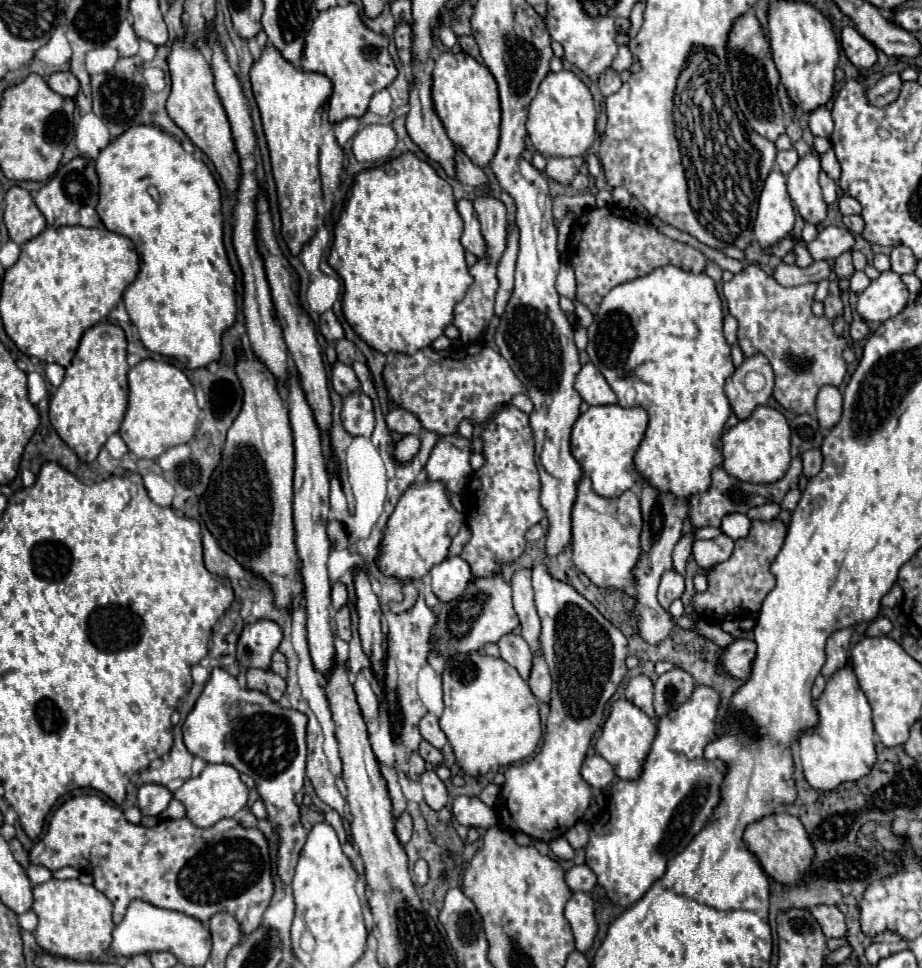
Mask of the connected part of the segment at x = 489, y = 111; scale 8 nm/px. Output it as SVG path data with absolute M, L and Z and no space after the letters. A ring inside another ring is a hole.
M466 52L440 54L436 58L432 76L434 108L446 128L448 138L456 146L460 146L476 166L488 166L488 162L496 154L500 138L500 98L494 76L484 64L480 64Z

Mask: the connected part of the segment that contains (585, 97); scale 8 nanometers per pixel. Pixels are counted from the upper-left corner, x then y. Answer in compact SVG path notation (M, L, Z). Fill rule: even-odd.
M570 70L548 72L536 98L528 106L528 136L534 148L546 156L584 156L596 138L596 108L588 86Z

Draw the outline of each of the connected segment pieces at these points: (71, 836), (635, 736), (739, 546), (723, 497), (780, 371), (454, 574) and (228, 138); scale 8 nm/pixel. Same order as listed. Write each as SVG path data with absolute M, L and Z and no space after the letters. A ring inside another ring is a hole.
M78 796L78 798L70 798L66 800L52 816L50 820L50 826L48 826L48 834L30 850L30 860L32 864L42 864L50 870L60 870L64 866L72 866L80 872L86 872L86 874L92 874L94 878L94 886L106 894L112 904L114 904L114 924L118 924L122 918L124 918L124 912L128 908L128 904L136 898L142 898L154 906L160 906L160 908L166 908L166 910L176 910L176 912L182 912L182 914L188 914L196 920L200 920L204 926L208 924L208 920L216 914L216 912L230 912L236 922L240 924L240 930L242 932L252 932L256 930L260 924L262 924L262 914L264 910L268 908L270 900L272 900L272 894L274 894L274 880L272 880L272 864L270 864L270 846L268 846L268 840L264 838L264 834L258 830L258 828L244 828L240 826L236 820L220 820L216 822L212 828L196 828L188 818L180 818L180 820L162 820L158 826L154 828L144 828L140 824L130 824L122 810L104 802L100 796Z
M618 700L612 706L612 712L602 728L600 738L596 740L596 752L606 758L616 770L618 778L634 780L634 764L642 764L650 752L650 746L656 738L656 724L640 708L628 700Z
M778 518L774 520L752 520L750 532L746 538L740 538L734 542L734 552L728 560L712 566L706 572L708 588L706 592L696 592L690 600L692 612L696 618L702 618L706 622L720 624L726 616L744 618L752 612L758 612L768 592L774 588L774 576L770 572L770 564L780 552L786 536L786 524Z
M792 458L792 466L786 472L786 476L774 484L750 484L750 482L740 482L732 476L728 476L724 472L724 468L716 466L712 470L712 484L706 492L694 494L690 498L690 522L694 528L702 528L702 526L720 526L720 520L730 514L730 512L742 512L746 514L752 506L762 506L766 502L782 502L784 494L790 490L790 486L798 484L798 476L802 474L802 460L800 458Z
M748 264L734 280L724 284L730 314L738 320L738 344L744 356L764 354L776 374L776 402L796 414L814 414L814 400L822 386L840 386L846 374L842 350L846 338L836 336L832 324L812 314L816 284L782 286L760 266Z
M450 556L450 558L442 560L440 564L436 564L430 570L434 594L442 602L448 602L448 600L454 600L456 596L460 596L464 592L464 588L468 586L468 582L472 580L472 572L468 568L470 568L468 562L462 560L460 556Z
M174 40L166 60L170 68L170 80L172 80L172 90L166 102L168 116L214 162L216 172L220 174L226 190L230 194L236 194L240 182L240 162L234 150L234 138L232 138L228 116L214 88L214 76L208 60L204 58L202 50L194 42L186 42L186 40Z

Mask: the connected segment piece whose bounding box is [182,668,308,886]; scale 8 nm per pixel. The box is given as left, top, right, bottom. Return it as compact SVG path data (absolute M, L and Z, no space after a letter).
M224 668L212 670L194 710L182 724L184 744L194 756L200 756L210 764L230 764L258 784L258 794L268 810L268 820L278 826L278 876L284 886L292 882L300 850L306 842L306 830L300 824L300 812L294 804L294 796L304 786L306 724L306 714L282 708L260 690L240 688L236 676Z

